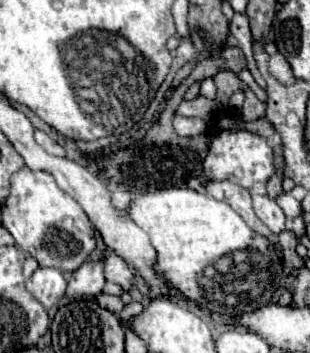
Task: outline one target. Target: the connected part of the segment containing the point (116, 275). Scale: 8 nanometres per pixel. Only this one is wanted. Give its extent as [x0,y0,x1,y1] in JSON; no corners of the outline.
[100,248,134,290]

